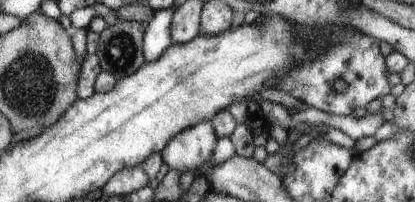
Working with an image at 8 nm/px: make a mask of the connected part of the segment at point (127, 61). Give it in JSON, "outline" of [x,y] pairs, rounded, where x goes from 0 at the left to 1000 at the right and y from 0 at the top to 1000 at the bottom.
{"outline":[[[289,104],[243,158],[236,287],[246,351],[265,356],[287,401],[323,366],[349,307],[345,178],[352,124],[333,104]]]}

